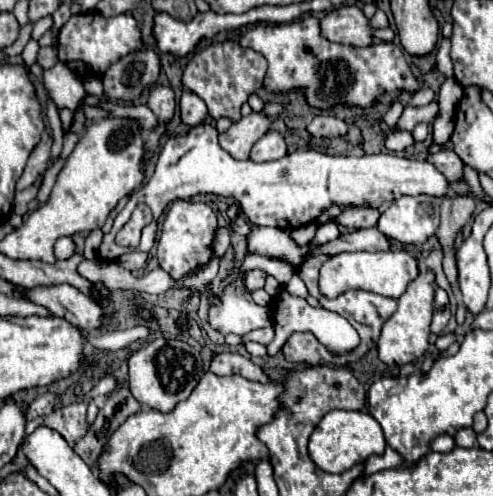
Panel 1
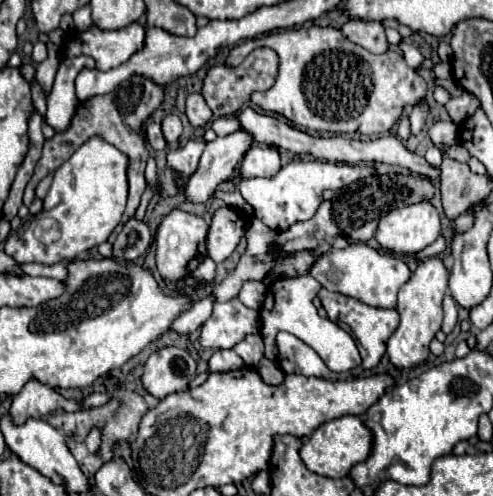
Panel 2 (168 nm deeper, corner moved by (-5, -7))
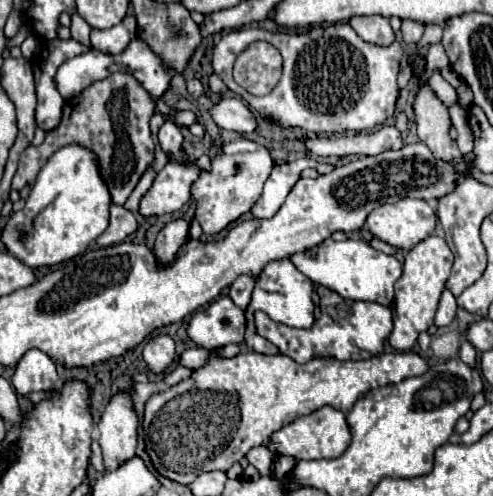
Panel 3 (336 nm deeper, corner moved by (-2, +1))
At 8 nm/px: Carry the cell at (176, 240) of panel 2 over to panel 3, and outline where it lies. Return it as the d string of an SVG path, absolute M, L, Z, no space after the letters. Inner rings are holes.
M178 218L178 220L170 220L158 232L156 244L154 244L154 254L162 266L170 264L176 258L180 246L188 242L188 238L190 238L188 230L190 230L190 222L184 218Z

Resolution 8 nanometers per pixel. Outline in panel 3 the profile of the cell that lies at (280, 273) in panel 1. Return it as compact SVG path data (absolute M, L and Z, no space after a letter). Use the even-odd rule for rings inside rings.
M218 296L206 310L196 312L188 324L188 336L202 348L220 348L244 340L246 316L230 296Z

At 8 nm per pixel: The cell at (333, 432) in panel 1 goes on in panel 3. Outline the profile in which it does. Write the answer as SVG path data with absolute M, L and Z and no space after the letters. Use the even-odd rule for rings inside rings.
M324 406L308 416L300 416L292 424L276 432L272 436L270 450L274 454L290 454L296 460L320 460L320 458L340 458L350 446L350 442L352 442L352 434L346 422L346 414L332 406Z

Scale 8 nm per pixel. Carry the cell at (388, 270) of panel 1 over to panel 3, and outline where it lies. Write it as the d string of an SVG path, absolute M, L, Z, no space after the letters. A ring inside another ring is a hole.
M324 240L320 246L314 246L310 250L304 250L300 254L294 254L292 264L304 272L314 284L322 284L326 288L332 288L344 298L350 300L368 300L378 302L384 306L392 306L394 302L394 282L402 276L402 264L376 248L372 248L366 240Z

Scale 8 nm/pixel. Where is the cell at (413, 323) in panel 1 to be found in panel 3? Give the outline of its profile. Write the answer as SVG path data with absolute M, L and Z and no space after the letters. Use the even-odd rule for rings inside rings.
M438 234L422 240L408 252L404 260L404 272L394 284L396 298L394 298L394 308L392 308L394 312L394 330L390 334L392 348L400 352L412 350L412 346L418 340L418 334L428 330L428 326L434 322L438 300L450 276L450 268L452 268L452 252L446 246L444 238Z

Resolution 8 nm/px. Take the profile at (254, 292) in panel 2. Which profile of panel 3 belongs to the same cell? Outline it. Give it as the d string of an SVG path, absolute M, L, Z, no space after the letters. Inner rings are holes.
M242 274L242 276L238 276L236 282L230 286L230 298L234 300L236 306L246 308L246 306L250 304L252 290L254 290L254 278Z

